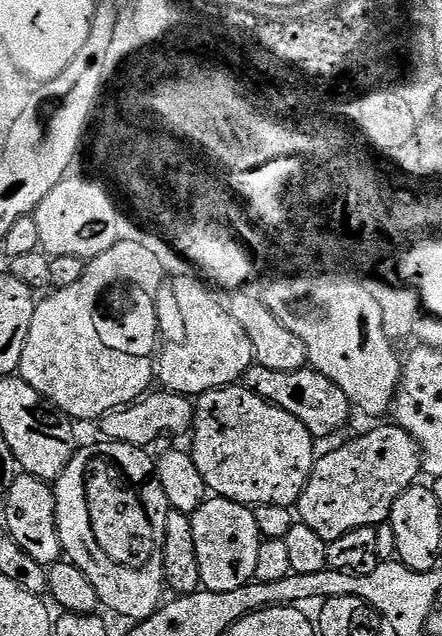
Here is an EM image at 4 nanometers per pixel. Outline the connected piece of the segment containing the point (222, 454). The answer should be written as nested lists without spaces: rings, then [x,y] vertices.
[[[243,386],[219,388],[199,397],[194,404],[191,436],[190,451],[194,466],[198,466],[198,471],[202,473],[209,493],[221,500],[233,500],[249,506],[269,504],[292,508],[299,505],[302,490],[318,459],[317,441],[310,430],[306,430],[306,426],[294,418],[294,414],[286,414],[286,410],[274,406],[269,400],[263,400],[257,392]]]

